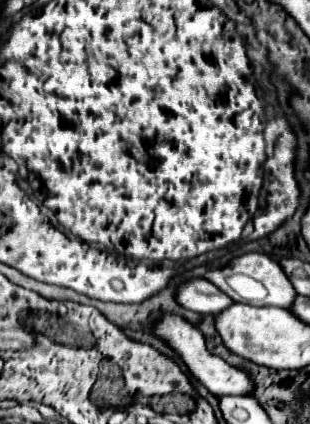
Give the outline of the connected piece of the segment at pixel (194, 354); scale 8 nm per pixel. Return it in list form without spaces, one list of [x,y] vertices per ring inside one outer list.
[[[163,314],[163,318],[155,326],[155,334],[159,338],[163,338],[165,342],[169,342],[171,348],[177,350],[177,356],[187,366],[189,374],[193,378],[197,378],[201,384],[205,384],[213,394],[217,394],[217,396],[253,396],[255,380],[251,378],[251,374],[245,372],[243,368],[235,368],[235,366],[227,364],[223,358],[211,354],[207,350],[207,346],[205,346],[203,334],[193,324],[183,320],[181,316],[177,316],[177,314]]]

